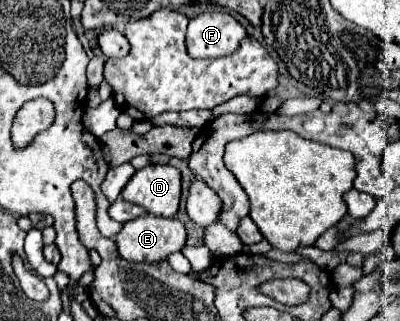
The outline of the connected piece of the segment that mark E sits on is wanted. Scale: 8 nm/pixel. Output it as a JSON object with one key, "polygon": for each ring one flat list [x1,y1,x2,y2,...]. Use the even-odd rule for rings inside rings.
{"polygon":[[139,216,117,234,119,254,129,262,159,262,185,244,185,226,177,218]]}

